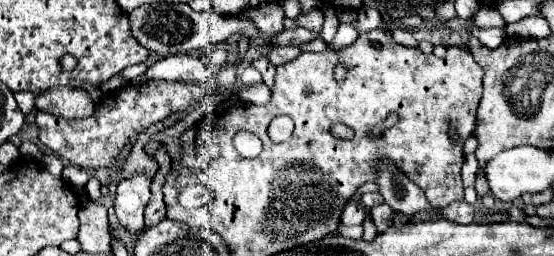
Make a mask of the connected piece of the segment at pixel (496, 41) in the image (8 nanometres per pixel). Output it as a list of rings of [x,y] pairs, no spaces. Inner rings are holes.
[[[504,26],[502,28],[486,28],[486,30],[472,28],[472,36],[476,36],[488,48],[498,48],[502,44],[506,32],[504,32]]]

